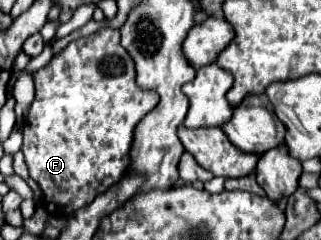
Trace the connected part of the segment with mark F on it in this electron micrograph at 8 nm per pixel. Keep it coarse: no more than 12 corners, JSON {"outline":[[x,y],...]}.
{"outline":[[109,27],[33,71],[21,151],[71,217],[121,181],[137,87]]}

